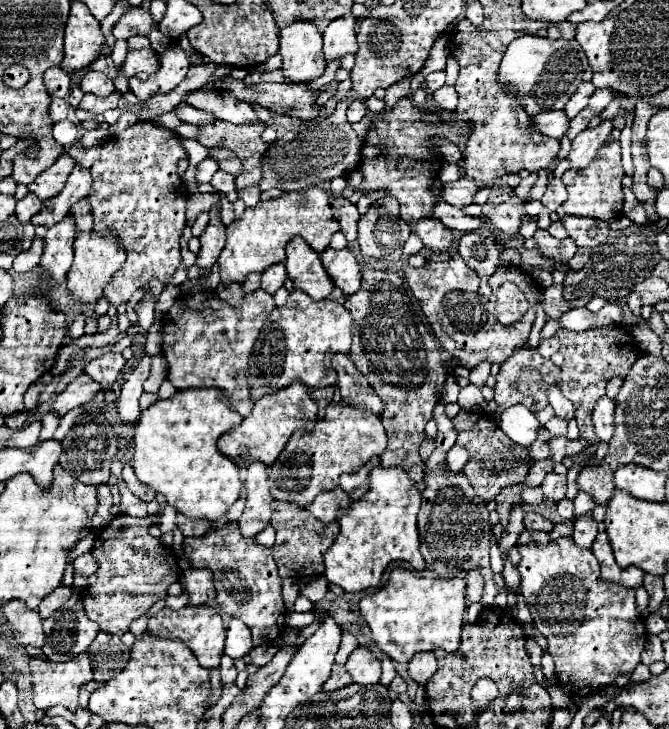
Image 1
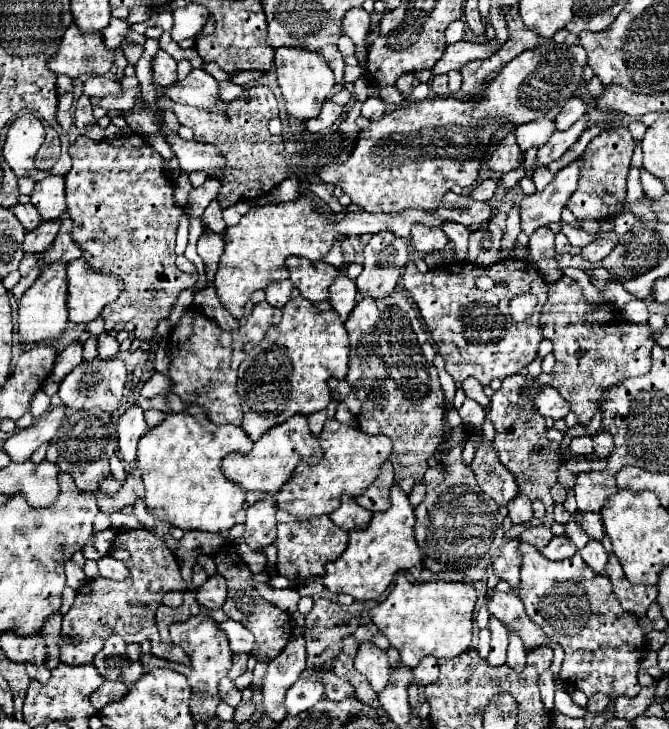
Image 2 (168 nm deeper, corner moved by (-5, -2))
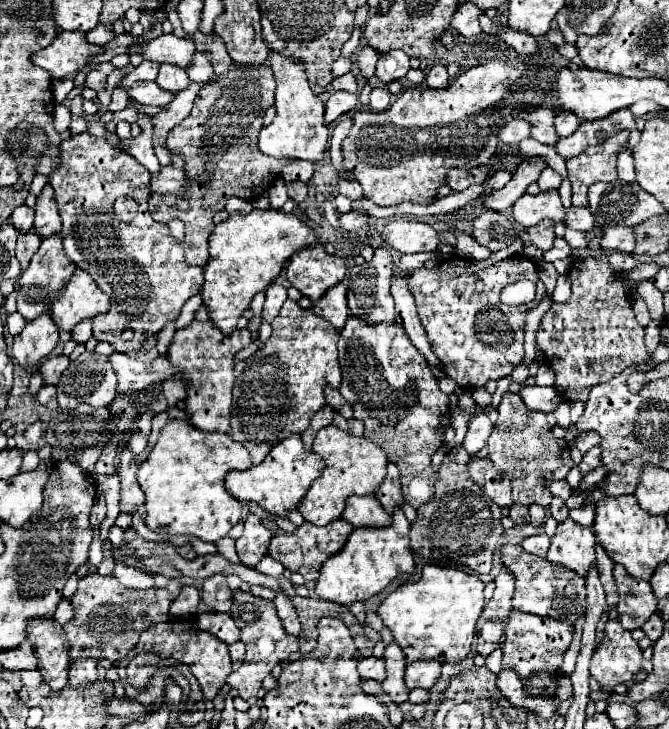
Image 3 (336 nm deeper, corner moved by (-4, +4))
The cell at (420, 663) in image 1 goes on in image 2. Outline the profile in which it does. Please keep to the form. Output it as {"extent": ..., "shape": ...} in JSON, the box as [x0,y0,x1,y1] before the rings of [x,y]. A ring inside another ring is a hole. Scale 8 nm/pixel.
{"extent":[413,657,439,685],"shape":[[[425,657],[421,659],[421,663],[413,669],[413,677],[417,685],[429,685],[439,677],[439,667],[437,667],[437,659],[435,657]]]}

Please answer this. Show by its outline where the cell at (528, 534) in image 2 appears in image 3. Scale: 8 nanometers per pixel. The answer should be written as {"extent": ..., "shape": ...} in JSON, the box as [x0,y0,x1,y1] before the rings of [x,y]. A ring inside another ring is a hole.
{"extent":[522,535,550,557],"shape":[[[534,535],[534,537],[526,537],[522,541],[522,547],[532,553],[532,555],[538,555],[538,557],[546,557],[548,553],[548,547],[550,547],[550,539],[546,535]]]}

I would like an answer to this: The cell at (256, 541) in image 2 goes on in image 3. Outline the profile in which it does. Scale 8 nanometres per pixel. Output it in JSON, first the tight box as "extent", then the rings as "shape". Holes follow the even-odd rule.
{"extent":[236,515,272,567],"shape":[[[250,515],[244,521],[242,537],[236,539],[236,553],[240,557],[240,563],[246,567],[256,567],[260,559],[268,553],[270,539],[272,531],[266,529],[256,515]]]}

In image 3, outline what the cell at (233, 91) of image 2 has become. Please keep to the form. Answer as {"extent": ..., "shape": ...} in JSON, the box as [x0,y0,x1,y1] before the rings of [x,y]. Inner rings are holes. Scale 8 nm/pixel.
{"extent":[152,83,202,137],"shape":[[[190,83],[188,89],[176,93],[176,97],[160,111],[152,117],[152,135],[154,137],[166,137],[168,131],[172,131],[176,125],[180,125],[192,109],[192,101],[198,95],[202,83]]]}

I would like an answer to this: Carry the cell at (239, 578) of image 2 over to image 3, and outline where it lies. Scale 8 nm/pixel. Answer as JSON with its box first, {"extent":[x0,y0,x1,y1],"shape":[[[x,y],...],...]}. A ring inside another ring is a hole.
{"extent":[228,591,298,705],"shape":[[[234,591],[234,601],[232,601],[230,615],[240,629],[240,641],[244,641],[244,645],[246,645],[246,657],[244,657],[242,667],[228,675],[228,685],[238,689],[238,695],[244,701],[248,701],[250,705],[254,705],[258,701],[256,693],[262,687],[262,681],[272,673],[276,663],[286,661],[290,657],[290,653],[298,651],[298,639],[284,631],[284,627],[278,619],[274,601],[254,597],[252,593]]]}

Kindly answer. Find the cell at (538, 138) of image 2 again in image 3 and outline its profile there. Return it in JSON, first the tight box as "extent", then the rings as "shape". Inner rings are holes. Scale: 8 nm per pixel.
{"extent":[498,119,530,147],"shape":[[[520,119],[506,123],[498,133],[500,143],[508,145],[508,147],[516,147],[526,137],[530,137],[530,125],[526,121],[520,121]]]}

